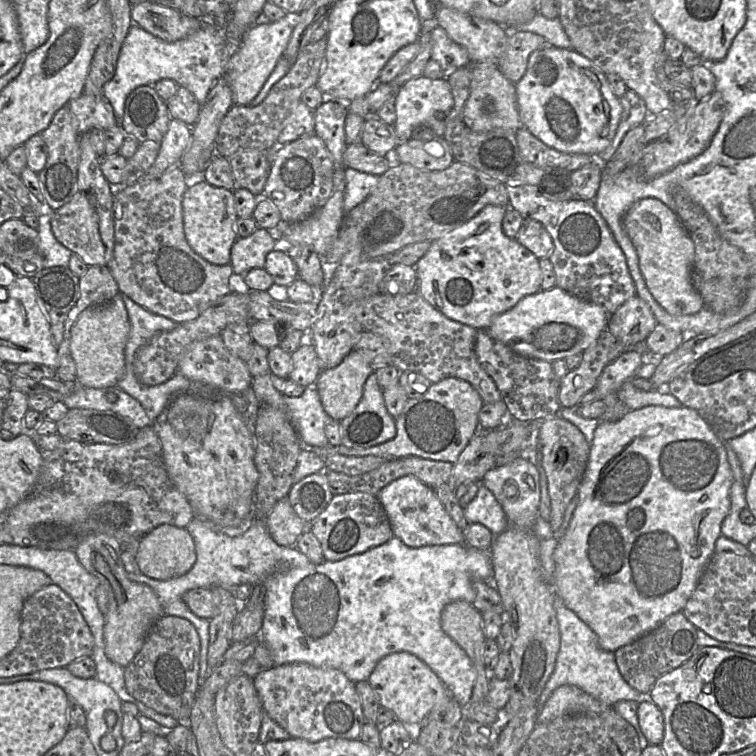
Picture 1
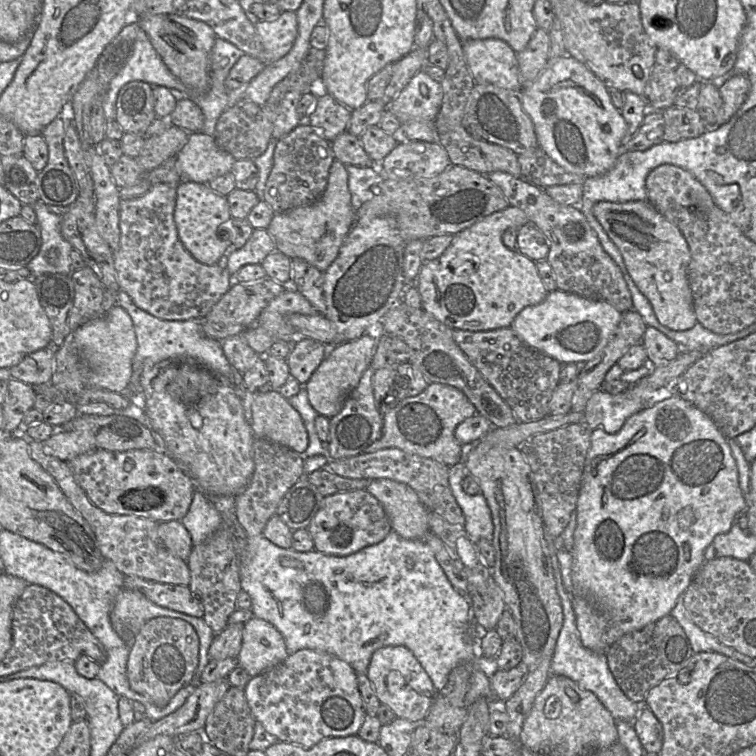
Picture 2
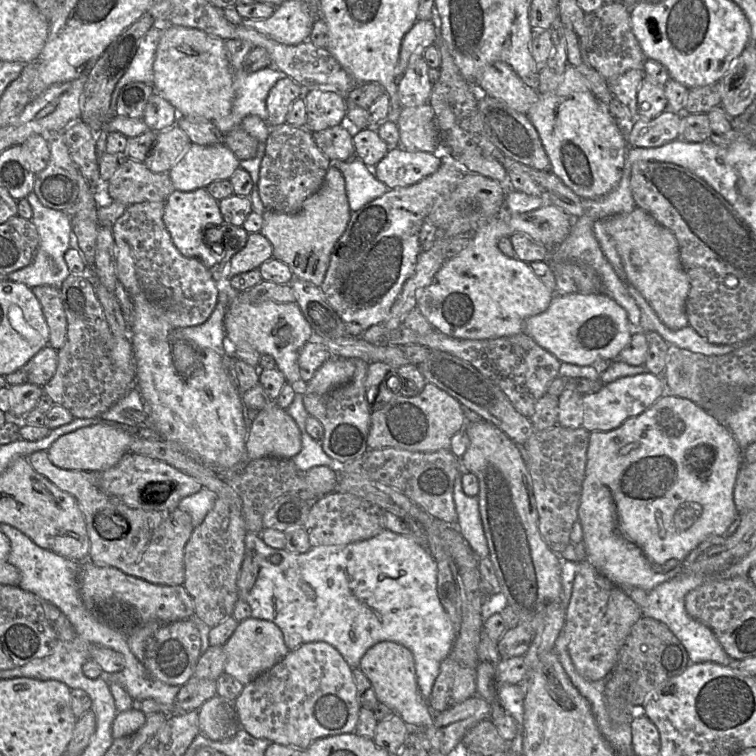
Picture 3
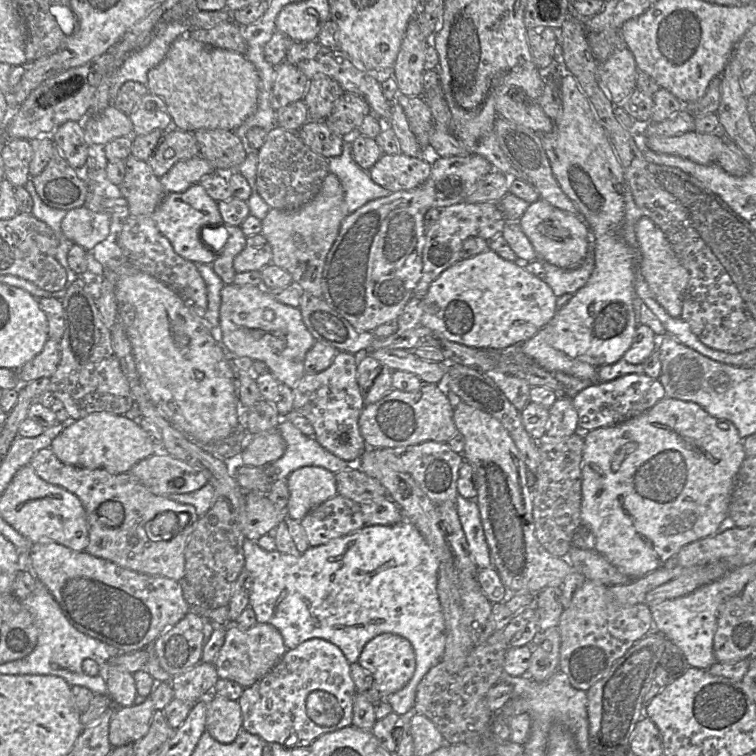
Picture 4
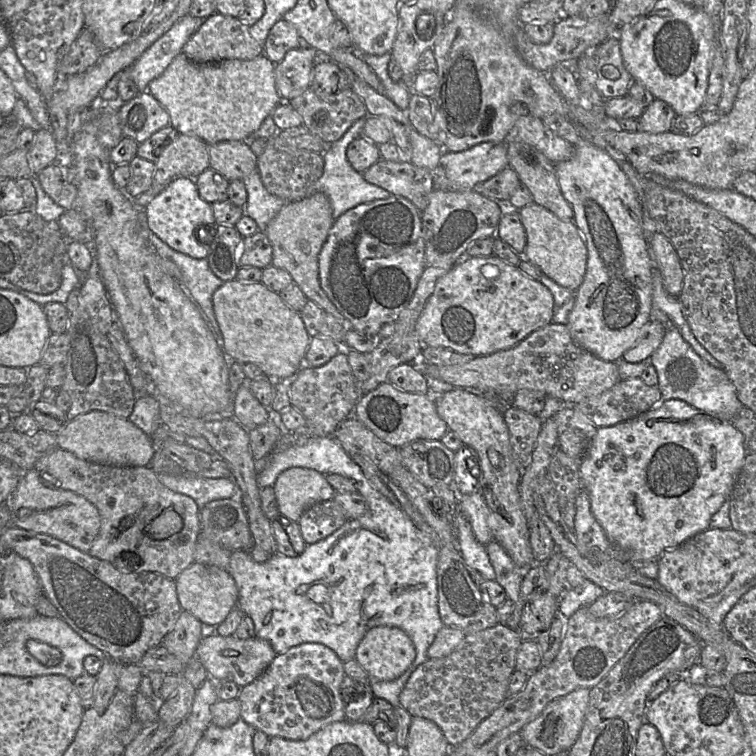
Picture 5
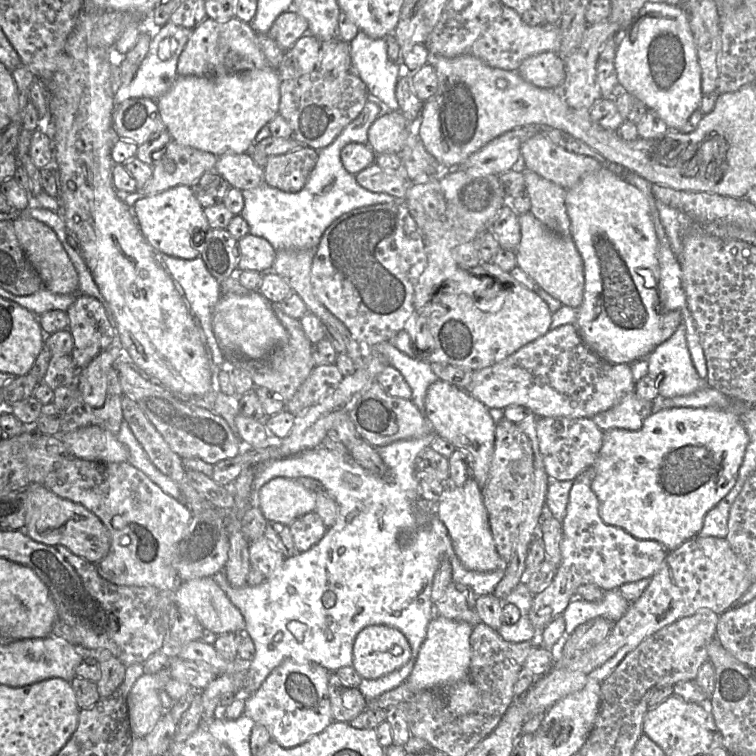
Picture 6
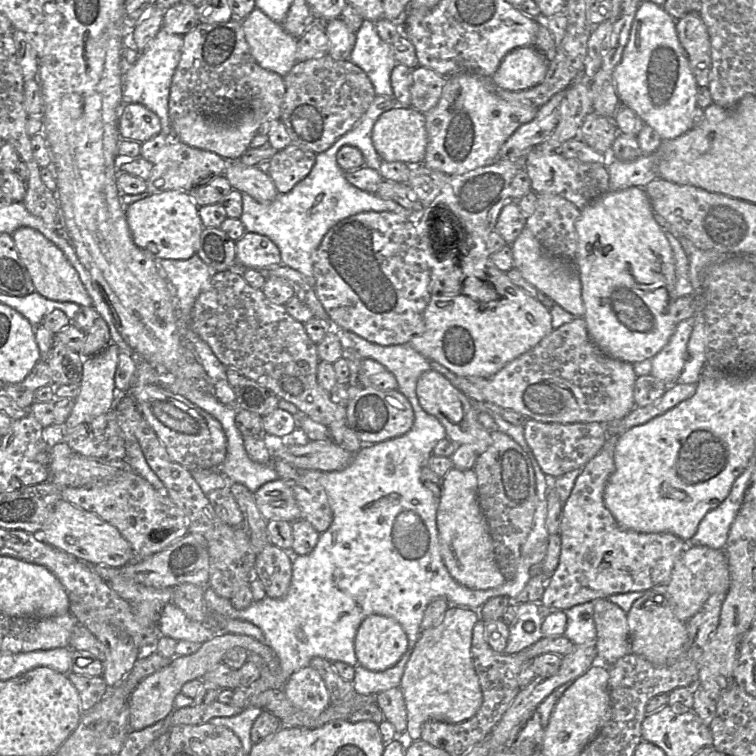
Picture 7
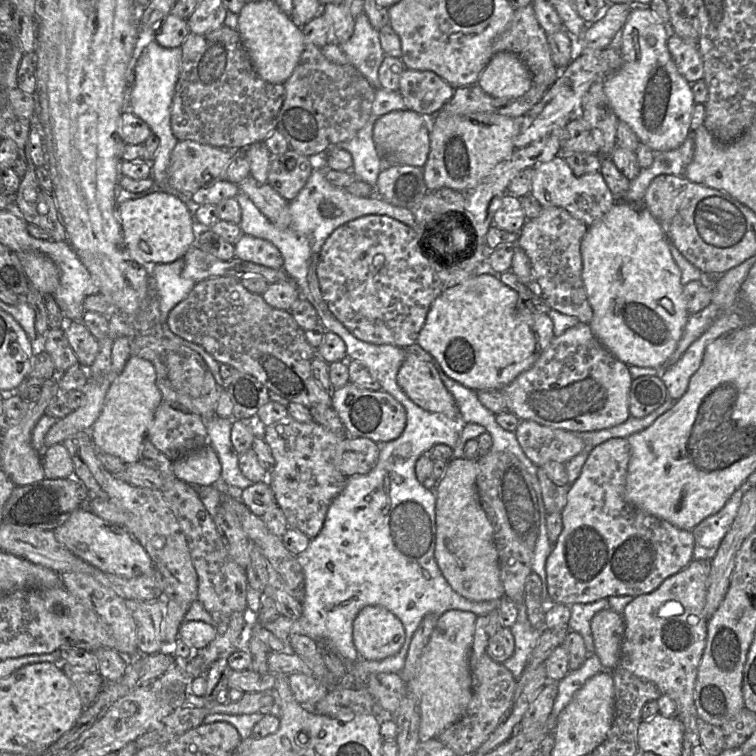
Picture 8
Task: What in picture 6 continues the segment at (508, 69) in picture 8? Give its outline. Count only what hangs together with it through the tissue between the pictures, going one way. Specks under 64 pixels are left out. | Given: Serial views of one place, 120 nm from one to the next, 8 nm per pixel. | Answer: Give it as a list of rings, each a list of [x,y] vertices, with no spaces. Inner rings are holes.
[[[554,52],[526,58],[517,73],[525,81],[547,89],[558,89],[566,79],[565,62]]]

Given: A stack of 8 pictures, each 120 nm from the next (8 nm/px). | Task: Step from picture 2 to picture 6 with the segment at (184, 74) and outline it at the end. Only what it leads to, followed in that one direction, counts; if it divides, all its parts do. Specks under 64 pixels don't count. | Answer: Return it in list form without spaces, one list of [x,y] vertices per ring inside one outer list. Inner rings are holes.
[[[271,66],[223,77],[177,76],[171,88],[157,99],[157,106],[165,129],[176,143],[217,157],[248,153],[259,131],[279,114],[281,81],[277,70]]]

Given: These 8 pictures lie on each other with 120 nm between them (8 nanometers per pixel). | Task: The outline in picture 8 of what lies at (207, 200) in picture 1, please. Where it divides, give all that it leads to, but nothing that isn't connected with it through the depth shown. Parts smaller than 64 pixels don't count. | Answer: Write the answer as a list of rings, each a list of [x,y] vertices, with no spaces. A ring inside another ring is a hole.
[[[154,191],[118,206],[118,218],[131,254],[145,263],[171,263],[183,258],[196,243],[197,222],[188,206],[167,191]]]

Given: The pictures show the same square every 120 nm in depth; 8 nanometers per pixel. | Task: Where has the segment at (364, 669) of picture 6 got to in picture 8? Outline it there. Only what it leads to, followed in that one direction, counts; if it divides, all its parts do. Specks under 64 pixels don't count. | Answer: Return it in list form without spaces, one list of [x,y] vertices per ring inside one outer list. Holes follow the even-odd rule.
[[[379,605],[362,608],[353,622],[353,642],[361,659],[377,661],[395,655],[405,641],[402,622]]]

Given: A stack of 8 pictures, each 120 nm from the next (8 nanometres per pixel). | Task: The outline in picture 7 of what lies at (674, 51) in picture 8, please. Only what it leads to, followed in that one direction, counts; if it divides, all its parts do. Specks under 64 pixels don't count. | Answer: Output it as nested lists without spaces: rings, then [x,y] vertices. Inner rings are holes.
[[[698,10],[689,11],[681,17],[676,22],[676,31],[698,87],[707,87],[711,69],[711,44],[707,27]]]

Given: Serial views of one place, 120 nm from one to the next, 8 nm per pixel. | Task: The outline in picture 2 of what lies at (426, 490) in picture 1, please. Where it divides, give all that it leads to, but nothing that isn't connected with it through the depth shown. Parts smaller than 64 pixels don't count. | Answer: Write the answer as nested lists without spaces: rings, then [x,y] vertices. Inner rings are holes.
[[[387,478],[372,480],[366,490],[383,506],[391,529],[409,540],[422,540],[429,532],[429,510],[408,485]]]

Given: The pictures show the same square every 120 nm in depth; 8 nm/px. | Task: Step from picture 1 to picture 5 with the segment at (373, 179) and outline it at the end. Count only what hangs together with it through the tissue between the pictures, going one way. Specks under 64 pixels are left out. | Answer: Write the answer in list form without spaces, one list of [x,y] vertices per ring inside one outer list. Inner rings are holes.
[[[366,118],[358,119],[339,140],[328,145],[323,153],[324,172],[315,184],[315,192],[327,195],[332,206],[334,219],[339,218],[346,211],[359,204],[386,199],[392,195],[389,191],[367,182],[363,173],[356,171],[347,159],[347,148],[354,139],[363,136],[365,122]]]

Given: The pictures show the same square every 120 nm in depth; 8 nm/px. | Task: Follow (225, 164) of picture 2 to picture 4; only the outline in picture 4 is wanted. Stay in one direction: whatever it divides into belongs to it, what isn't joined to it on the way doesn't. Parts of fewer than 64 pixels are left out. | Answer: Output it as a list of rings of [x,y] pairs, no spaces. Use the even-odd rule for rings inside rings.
[[[198,155],[178,161],[160,178],[160,182],[166,193],[181,193],[214,172],[216,172],[214,167],[205,158]]]

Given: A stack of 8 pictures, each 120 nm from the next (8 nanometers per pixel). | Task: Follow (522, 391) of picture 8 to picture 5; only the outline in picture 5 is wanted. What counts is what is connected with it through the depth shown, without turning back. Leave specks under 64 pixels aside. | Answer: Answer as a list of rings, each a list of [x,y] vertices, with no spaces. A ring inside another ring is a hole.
[[[552,322],[509,349],[470,358],[461,364],[436,366],[421,358],[406,364],[414,364],[425,376],[441,379],[455,388],[470,392],[515,395],[521,389],[528,389],[561,399],[568,405],[597,396],[620,381],[617,363],[597,358],[574,342],[567,325]]]

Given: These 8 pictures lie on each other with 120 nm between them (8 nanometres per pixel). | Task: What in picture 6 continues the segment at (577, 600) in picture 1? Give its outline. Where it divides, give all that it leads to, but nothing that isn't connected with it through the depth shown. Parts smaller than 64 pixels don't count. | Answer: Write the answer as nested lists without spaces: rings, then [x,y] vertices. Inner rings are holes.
[[[673,407],[655,410],[644,420],[639,430],[614,428],[605,431],[602,447],[593,464],[595,474],[591,484],[599,501],[599,513],[602,520],[608,525],[623,529],[637,539],[655,540],[662,544],[667,551],[675,550],[699,534],[708,511],[716,506],[735,485],[748,442],[749,437],[746,429],[738,412],[733,409]]]

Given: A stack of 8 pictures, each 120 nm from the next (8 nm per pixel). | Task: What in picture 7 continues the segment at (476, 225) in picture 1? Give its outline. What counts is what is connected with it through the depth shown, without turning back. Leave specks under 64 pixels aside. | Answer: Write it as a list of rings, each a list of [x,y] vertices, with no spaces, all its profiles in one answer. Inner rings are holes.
[[[524,227],[512,243],[511,249],[513,251],[514,268],[520,271],[529,284],[575,317],[584,316],[582,285],[575,262],[548,255],[527,227]],[[491,262],[483,269],[483,272],[487,274],[487,279],[480,280],[484,282],[484,286],[487,285],[488,293],[491,294],[494,290],[497,294],[492,304],[487,302],[481,304],[462,294],[433,294],[423,313],[421,331],[409,342],[409,345],[425,358],[440,363],[456,376],[478,376],[489,379],[553,331],[549,309],[515,285],[507,273],[499,270]]]

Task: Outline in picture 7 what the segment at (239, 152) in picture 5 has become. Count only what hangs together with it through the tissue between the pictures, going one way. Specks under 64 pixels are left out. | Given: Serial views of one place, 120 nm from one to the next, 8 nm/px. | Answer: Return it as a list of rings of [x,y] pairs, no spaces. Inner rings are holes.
[[[230,161],[224,176],[232,189],[246,193],[260,203],[269,203],[278,196],[278,191],[269,174],[256,166],[246,166],[239,161]]]

